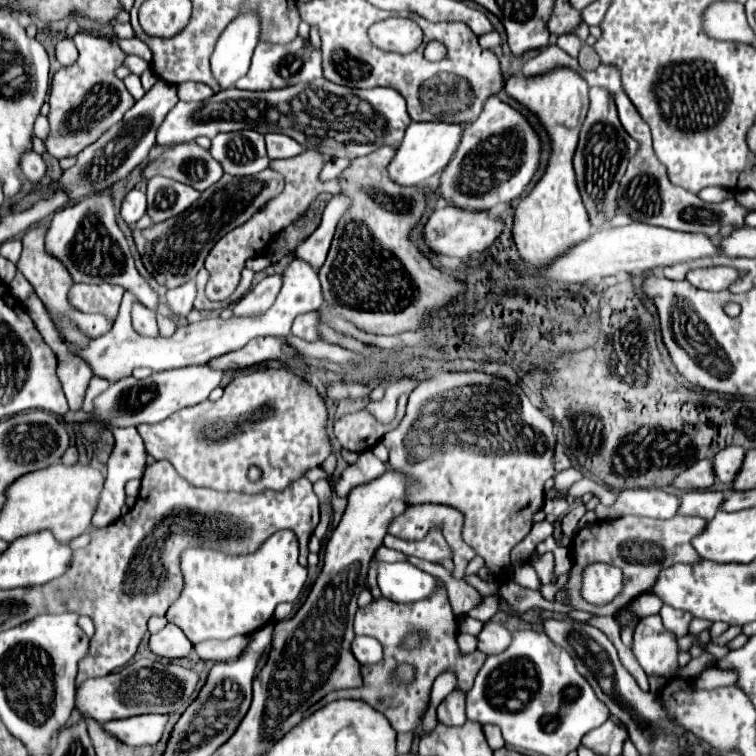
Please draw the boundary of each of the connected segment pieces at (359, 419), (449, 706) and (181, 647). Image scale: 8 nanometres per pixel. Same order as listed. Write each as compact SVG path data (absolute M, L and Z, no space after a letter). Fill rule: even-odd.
M406 398L398 400L398 414L390 424L378 422L370 412L358 410L354 414L348 414L334 422L334 436L342 444L344 450L350 452L364 452L374 448L374 444L380 442L380 438L396 428L404 416L406 410Z
M460 692L448 694L448 698L438 708L438 722L444 726L462 726L466 722L464 714L464 696Z
M166 624L160 632L150 636L150 648L158 656L182 658L192 650L192 644L176 624Z

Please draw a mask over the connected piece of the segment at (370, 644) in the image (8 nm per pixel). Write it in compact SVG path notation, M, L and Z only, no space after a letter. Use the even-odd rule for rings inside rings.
M356 636L352 642L352 654L362 666L368 666L368 664L378 664L384 656L384 650L376 638Z

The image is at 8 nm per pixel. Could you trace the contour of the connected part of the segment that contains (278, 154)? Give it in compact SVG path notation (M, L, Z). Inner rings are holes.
M266 134L266 150L268 150L268 158L292 158L298 156L304 148L292 140L290 136L284 134Z

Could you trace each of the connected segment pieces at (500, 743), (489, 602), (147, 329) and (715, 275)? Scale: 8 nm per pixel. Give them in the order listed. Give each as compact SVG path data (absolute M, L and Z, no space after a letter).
M486 724L486 726L484 726L484 736L486 736L486 740L488 740L488 744L490 744L492 750L498 750L498 748L504 748L504 746L506 746L506 744L504 744L504 738L502 738L502 734L500 734L500 728L496 728L496 726Z
M488 596L488 598L484 598L484 602L476 610L470 610L468 616L476 618L480 622L488 622L496 614L496 610L498 610L498 598L496 596Z
M134 302L132 306L132 326L140 336L150 336L156 338L158 332L158 324L156 324L156 314L148 308L144 308L140 302Z
M716 266L716 268L696 268L686 274L686 280L702 290L728 290L730 284L734 284L740 278L740 272L736 268L728 266Z

